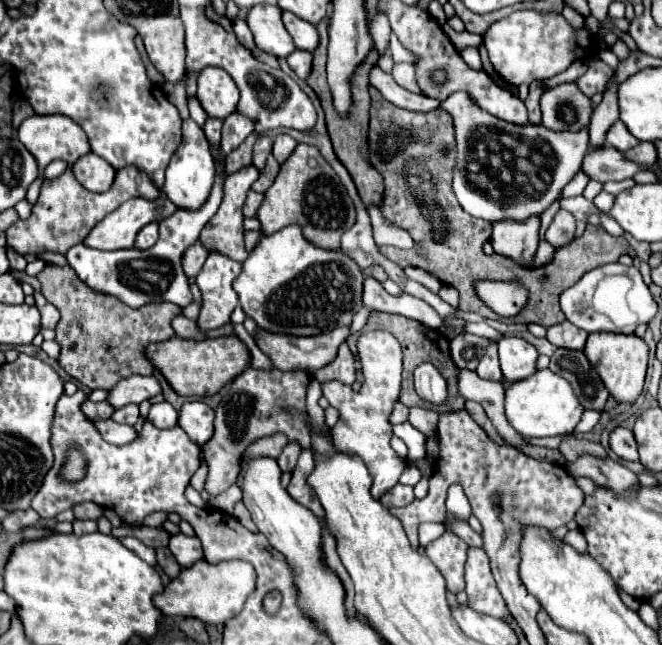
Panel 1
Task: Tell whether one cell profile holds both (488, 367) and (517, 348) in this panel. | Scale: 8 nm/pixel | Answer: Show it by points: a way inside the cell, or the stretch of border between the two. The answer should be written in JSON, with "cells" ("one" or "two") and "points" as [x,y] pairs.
{"cells":"two","points":[[497,342],[499,362],[502,370],[503,381]]}

